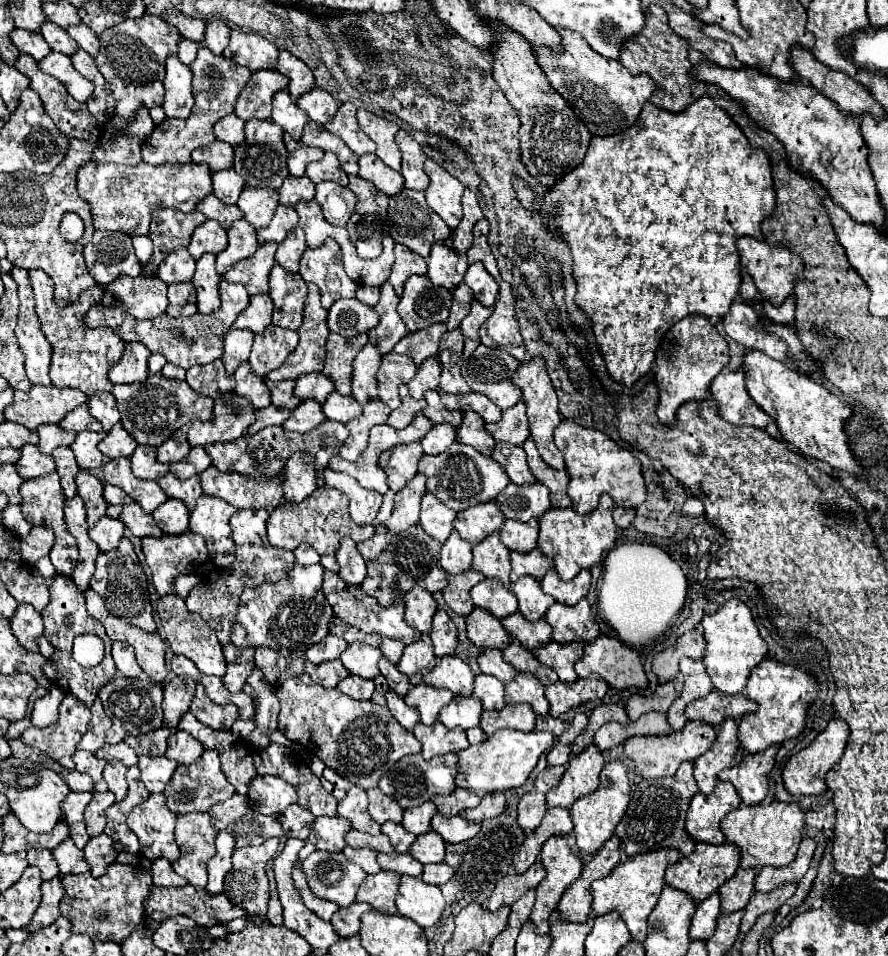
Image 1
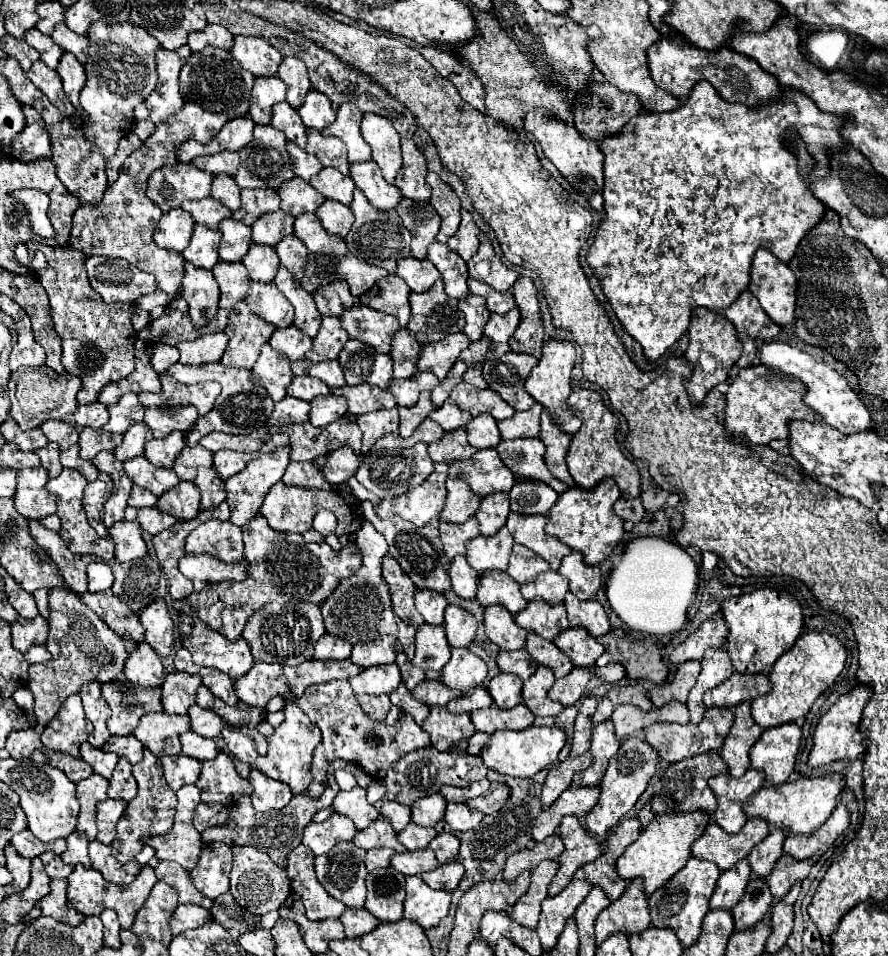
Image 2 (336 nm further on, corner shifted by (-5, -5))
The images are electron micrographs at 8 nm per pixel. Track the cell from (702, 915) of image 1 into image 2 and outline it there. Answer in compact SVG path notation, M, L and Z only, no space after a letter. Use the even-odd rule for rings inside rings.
M746 859L738 861L732 869L724 871L720 875L714 895L710 899L710 909L732 909L744 895L750 875L752 875L752 869Z

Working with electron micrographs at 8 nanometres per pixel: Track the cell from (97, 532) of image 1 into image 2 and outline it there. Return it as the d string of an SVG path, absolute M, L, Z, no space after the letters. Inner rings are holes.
M118 521L110 527L110 537L116 543L118 561L134 561L148 555L148 547L142 539L142 529L136 521Z

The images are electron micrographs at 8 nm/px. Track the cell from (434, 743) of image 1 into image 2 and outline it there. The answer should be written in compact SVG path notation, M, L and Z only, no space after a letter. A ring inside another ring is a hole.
M436 705L430 707L430 715L422 723L422 729L430 733L432 745L438 751L446 751L456 741L470 739L476 733L468 713L454 715L446 707L436 707Z

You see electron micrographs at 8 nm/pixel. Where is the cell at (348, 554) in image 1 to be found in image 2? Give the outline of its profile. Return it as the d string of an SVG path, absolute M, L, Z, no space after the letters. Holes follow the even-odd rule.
M262 515L252 517L244 527L244 557L248 559L248 579L242 583L208 583L201 591L194 591L188 599L176 601L172 607L194 619L204 621L210 629L220 631L226 639L240 637L246 619L270 601L284 601L284 605L316 603L320 605L332 595L340 579L352 575L360 565L356 543L346 545L342 551L334 551L328 543L306 543L298 533L274 531ZM284 573L284 577L282 577ZM284 597L284 599L282 599Z

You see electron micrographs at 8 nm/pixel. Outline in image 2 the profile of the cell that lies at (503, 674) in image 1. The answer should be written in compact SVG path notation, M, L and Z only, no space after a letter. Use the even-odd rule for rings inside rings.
M518 649L518 651L500 651L498 659L496 659L500 671L504 673L514 673L518 675L522 681L526 681L534 671L536 671L536 663L532 663L530 655L526 649Z

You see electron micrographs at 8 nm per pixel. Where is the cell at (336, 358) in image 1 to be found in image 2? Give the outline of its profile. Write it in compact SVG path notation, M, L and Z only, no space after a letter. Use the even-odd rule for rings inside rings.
M350 339L338 355L338 363L344 371L348 385L370 383L386 389L392 379L390 355L378 353L362 341Z

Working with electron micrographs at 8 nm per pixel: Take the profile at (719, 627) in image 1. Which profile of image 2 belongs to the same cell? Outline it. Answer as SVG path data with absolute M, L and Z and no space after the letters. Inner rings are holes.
M770 587L726 599L722 603L722 613L730 629L726 651L738 673L770 673L776 659L784 655L800 637L804 625L804 613L796 597Z

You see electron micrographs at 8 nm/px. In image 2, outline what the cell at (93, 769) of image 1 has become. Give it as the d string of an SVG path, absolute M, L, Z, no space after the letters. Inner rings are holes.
M82 743L80 745L80 757L94 769L94 773L110 779L116 763L118 763L118 755L110 755L102 749L92 747L90 743Z

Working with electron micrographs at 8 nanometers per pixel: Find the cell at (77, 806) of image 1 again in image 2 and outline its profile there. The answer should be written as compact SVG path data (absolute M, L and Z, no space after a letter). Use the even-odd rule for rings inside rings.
M92 773L88 779L76 783L76 797L80 801L80 815L78 815L78 831L86 833L90 841L96 839L96 805L106 801L108 795L108 779L102 775Z

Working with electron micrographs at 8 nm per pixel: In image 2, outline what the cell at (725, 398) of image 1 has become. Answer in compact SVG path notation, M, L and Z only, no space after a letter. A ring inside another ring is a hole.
M766 365L746 367L736 375L736 379L732 381L726 393L726 429L730 435L738 435L746 443L752 443L752 445L768 445L772 439L786 439L790 421L794 419L810 421L810 423L820 421L820 415L804 403L804 393L806 393L806 387L802 385L802 381L790 375L786 377L780 371L770 371Z

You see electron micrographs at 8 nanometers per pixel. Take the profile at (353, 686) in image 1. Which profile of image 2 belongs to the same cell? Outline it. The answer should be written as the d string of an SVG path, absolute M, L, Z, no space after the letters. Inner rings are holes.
M396 663L376 665L364 669L360 675L350 679L354 693L368 693L368 695L390 695L400 685L400 667Z

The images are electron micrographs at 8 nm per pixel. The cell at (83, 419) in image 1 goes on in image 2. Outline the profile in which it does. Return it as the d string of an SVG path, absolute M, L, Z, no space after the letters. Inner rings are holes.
M90 403L90 405L78 405L78 409L66 417L66 421L74 421L82 427L102 427L108 421L108 411L102 403Z

